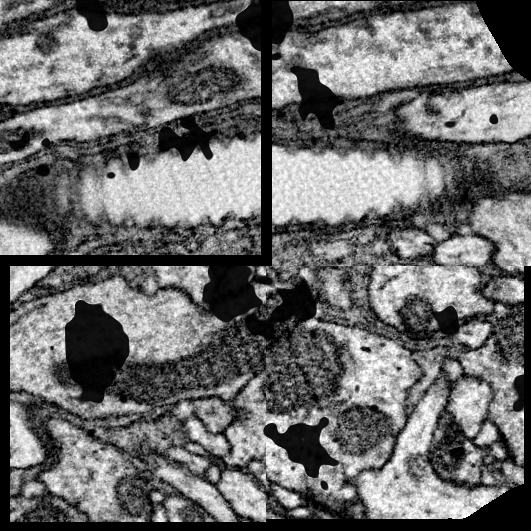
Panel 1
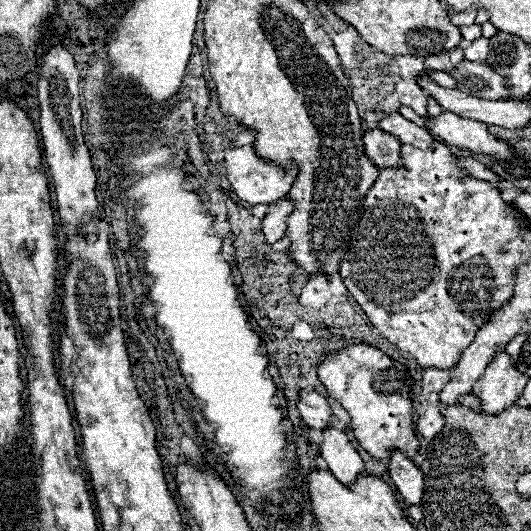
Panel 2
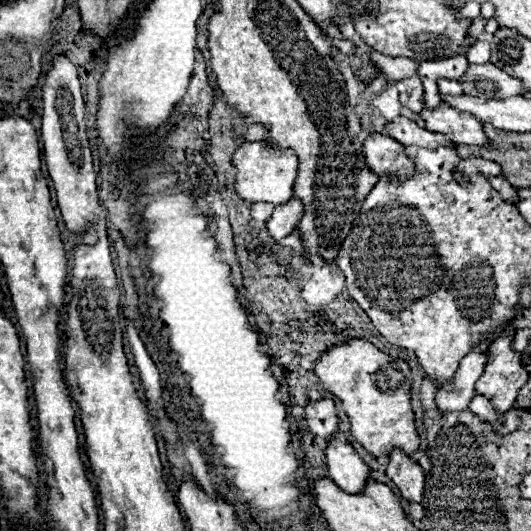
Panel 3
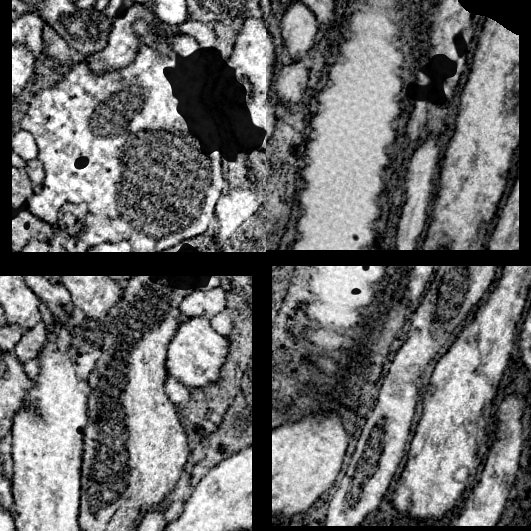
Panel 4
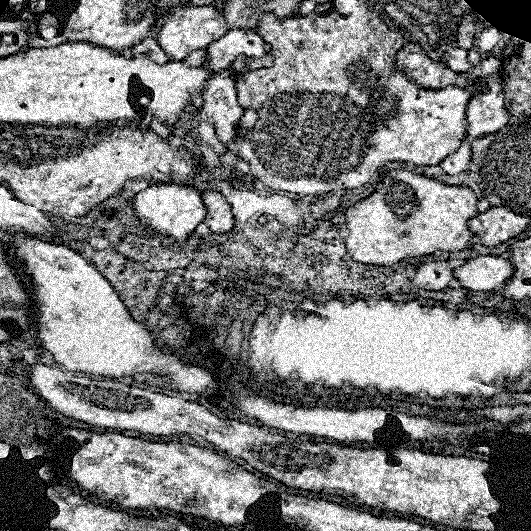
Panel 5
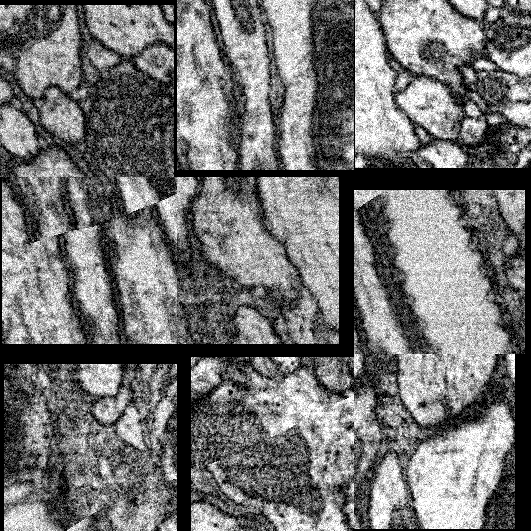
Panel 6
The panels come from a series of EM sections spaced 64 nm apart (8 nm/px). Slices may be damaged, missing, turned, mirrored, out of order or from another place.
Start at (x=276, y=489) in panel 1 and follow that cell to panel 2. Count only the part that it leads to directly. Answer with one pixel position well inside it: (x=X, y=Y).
(x=508, y=192)

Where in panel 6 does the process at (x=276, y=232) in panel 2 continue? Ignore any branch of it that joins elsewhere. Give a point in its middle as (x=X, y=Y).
(x=107, y=410)

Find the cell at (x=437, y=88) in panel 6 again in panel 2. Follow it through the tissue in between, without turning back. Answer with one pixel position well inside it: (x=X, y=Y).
(x=466, y=133)

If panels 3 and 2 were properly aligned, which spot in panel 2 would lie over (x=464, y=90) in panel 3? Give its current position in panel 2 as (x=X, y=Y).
(x=464, y=90)

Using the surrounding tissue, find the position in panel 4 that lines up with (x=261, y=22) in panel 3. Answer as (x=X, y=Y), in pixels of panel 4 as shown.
(x=120, y=481)

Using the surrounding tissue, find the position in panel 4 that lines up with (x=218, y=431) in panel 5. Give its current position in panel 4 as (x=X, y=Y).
(x=421, y=345)

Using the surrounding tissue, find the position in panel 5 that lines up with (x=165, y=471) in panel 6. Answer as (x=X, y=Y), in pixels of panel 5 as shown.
(x=300, y=187)

